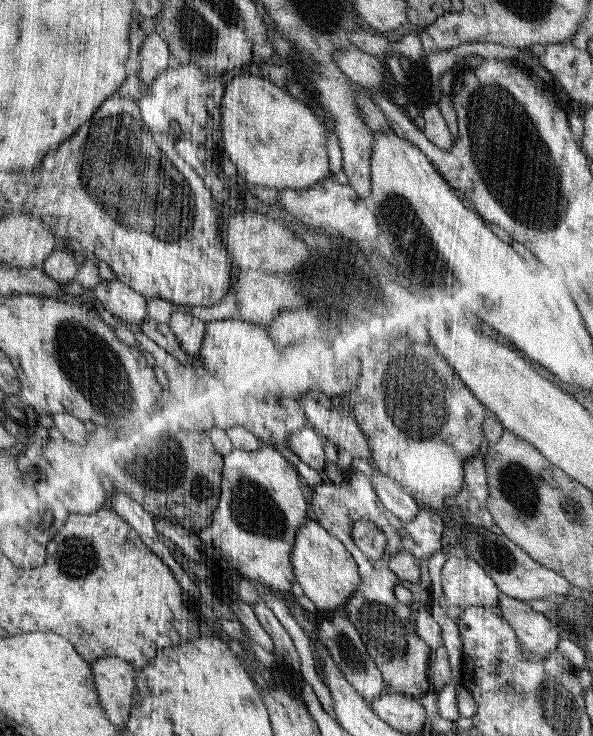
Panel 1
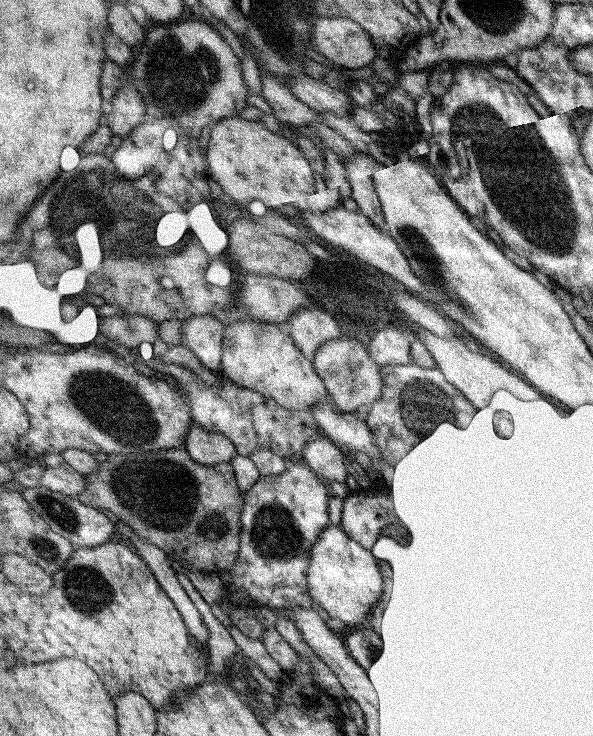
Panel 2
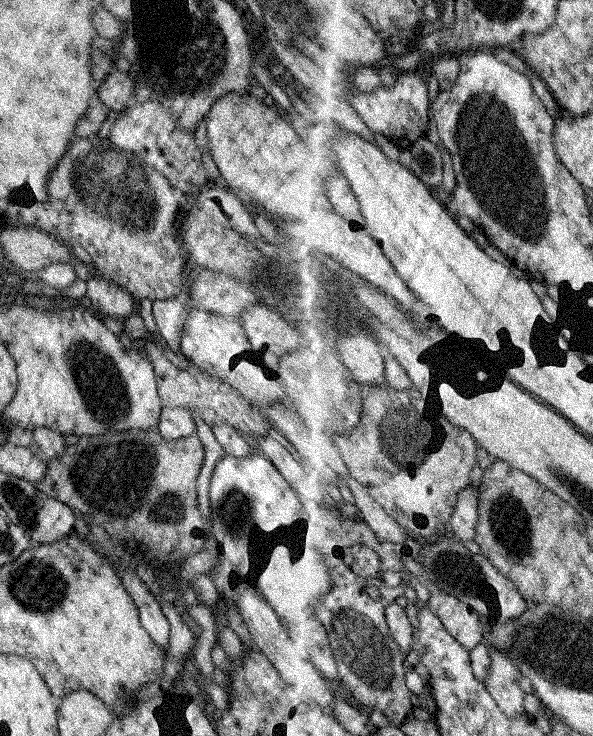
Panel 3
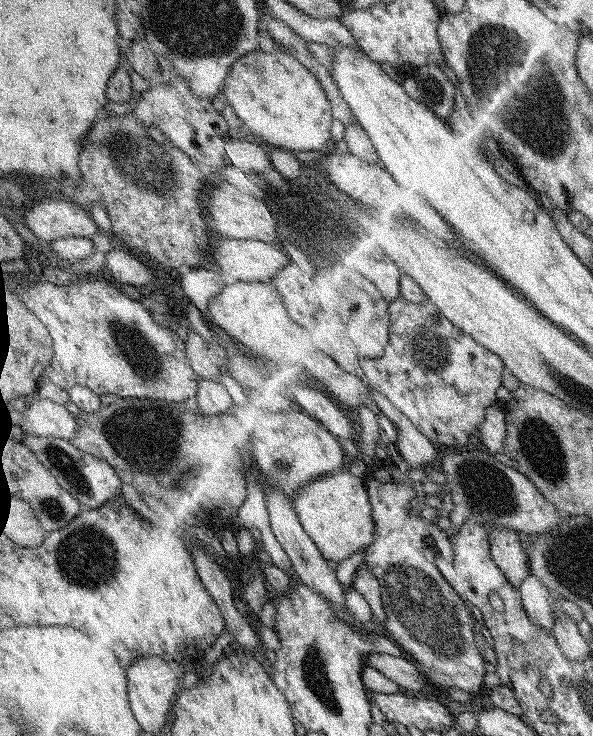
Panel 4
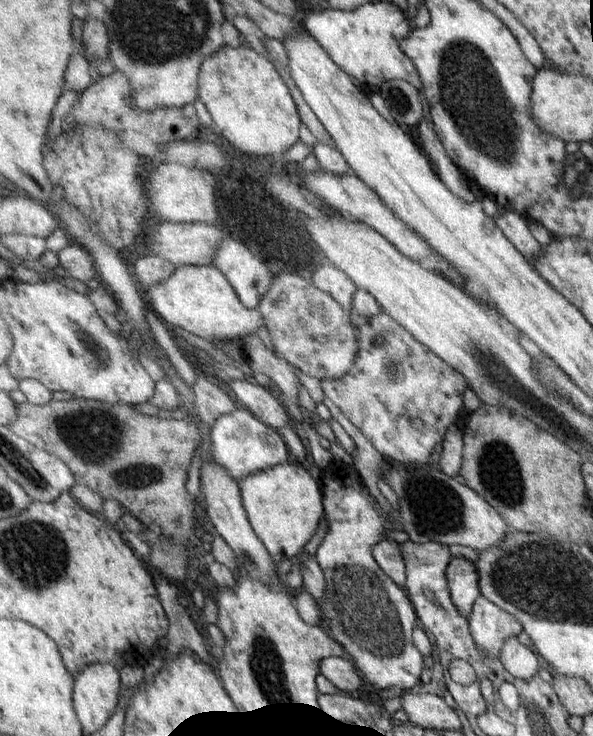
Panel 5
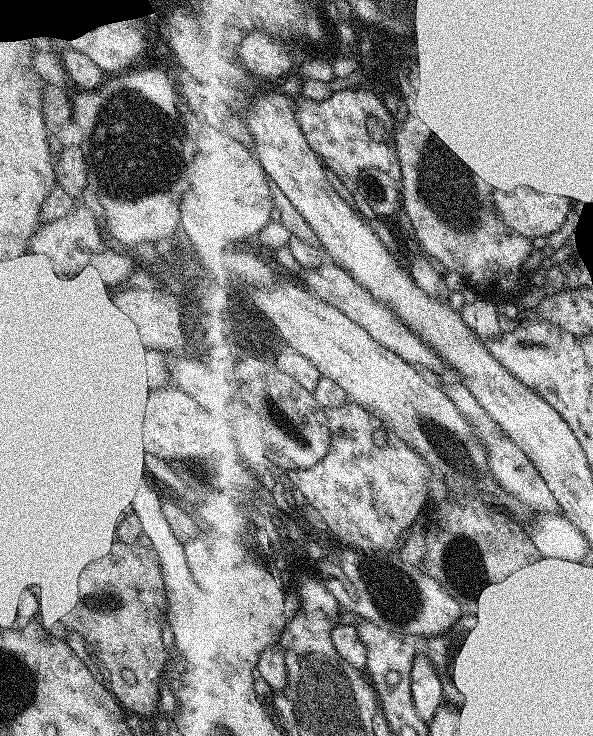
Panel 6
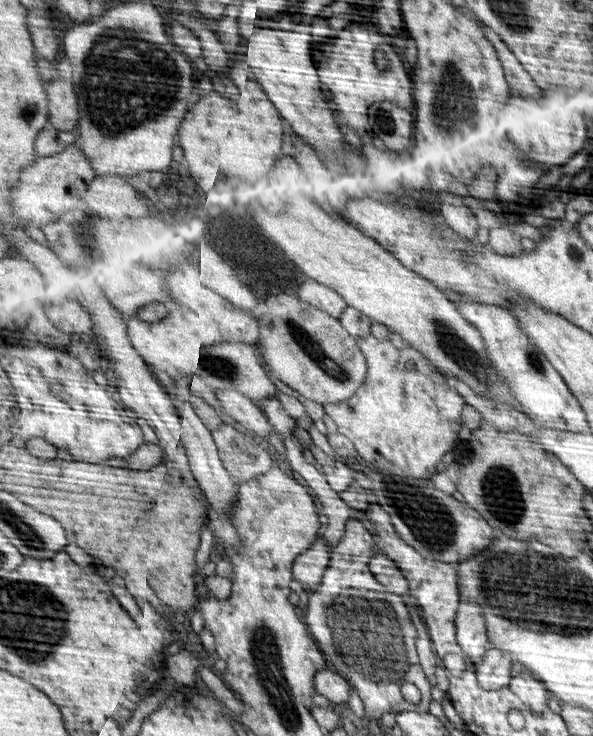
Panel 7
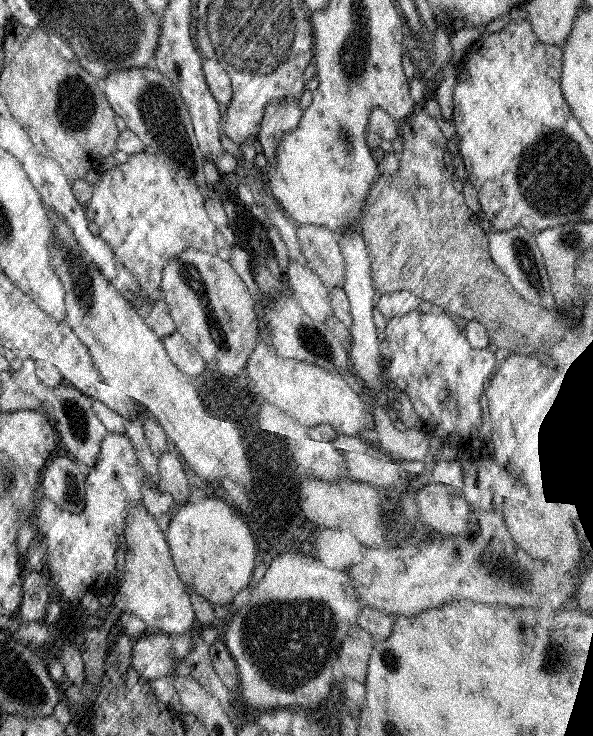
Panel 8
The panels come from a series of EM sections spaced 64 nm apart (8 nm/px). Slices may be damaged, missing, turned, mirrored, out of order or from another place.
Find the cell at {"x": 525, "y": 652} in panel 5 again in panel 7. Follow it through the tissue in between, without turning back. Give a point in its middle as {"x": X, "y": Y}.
{"x": 532, "y": 694}

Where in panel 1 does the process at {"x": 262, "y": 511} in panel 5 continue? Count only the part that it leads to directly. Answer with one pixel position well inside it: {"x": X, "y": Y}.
{"x": 326, "y": 572}

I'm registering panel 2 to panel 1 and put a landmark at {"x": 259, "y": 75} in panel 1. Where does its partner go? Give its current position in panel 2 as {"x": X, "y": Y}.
{"x": 243, "y": 120}

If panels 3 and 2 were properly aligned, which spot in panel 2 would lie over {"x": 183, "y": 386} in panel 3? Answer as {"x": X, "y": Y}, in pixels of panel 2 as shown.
{"x": 220, "y": 410}

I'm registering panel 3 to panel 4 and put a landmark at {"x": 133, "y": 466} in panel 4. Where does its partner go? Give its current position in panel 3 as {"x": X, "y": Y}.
{"x": 90, "y": 509}

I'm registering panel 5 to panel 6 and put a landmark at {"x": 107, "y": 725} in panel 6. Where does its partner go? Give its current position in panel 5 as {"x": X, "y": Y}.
{"x": 141, "y": 598}

